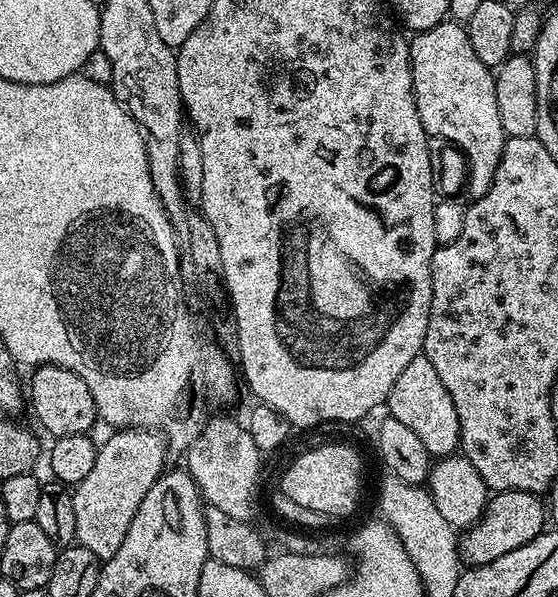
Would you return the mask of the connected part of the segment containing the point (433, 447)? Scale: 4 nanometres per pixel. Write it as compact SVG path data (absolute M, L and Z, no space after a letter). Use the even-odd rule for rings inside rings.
M424 354L416 355L414 361L402 369L398 381L394 381L394 389L390 389L388 394L386 411L415 434L432 457L457 454L460 446L458 409L454 409L454 401L450 393L446 393L446 385L442 385L434 365L430 365Z

